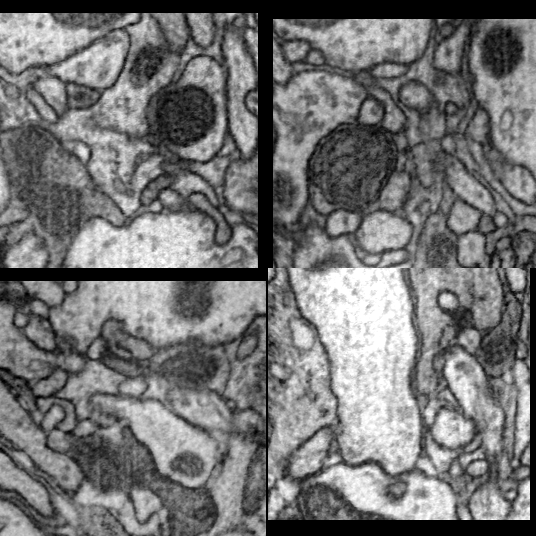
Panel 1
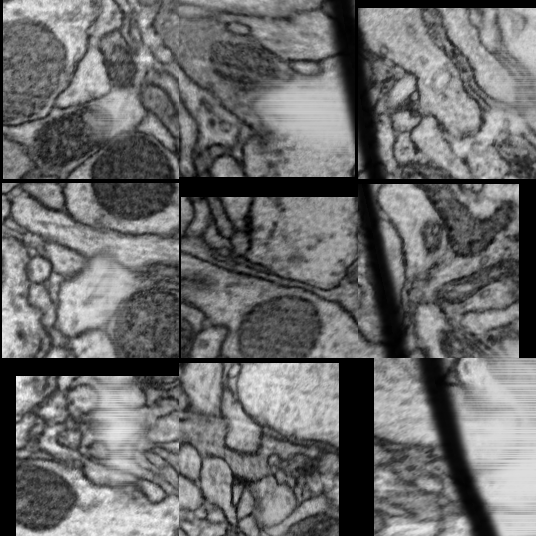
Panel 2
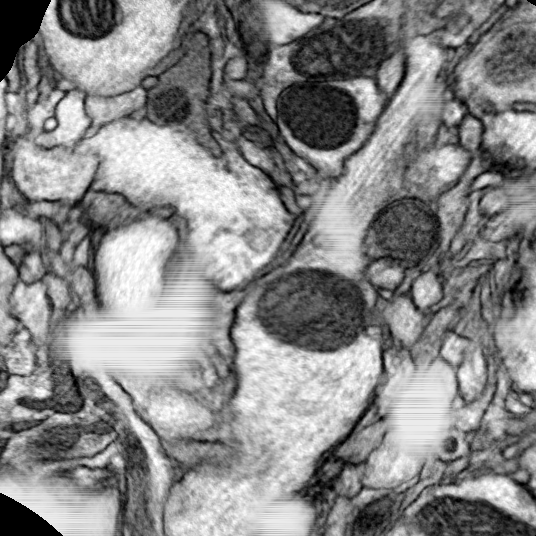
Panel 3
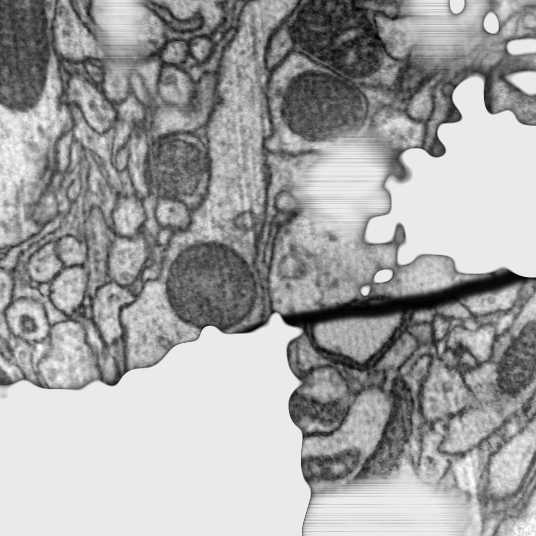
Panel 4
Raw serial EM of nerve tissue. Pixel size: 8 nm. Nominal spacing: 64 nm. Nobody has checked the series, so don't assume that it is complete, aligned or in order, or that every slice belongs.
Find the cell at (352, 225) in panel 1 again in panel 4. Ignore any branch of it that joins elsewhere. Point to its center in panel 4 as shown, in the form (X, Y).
(170, 213)

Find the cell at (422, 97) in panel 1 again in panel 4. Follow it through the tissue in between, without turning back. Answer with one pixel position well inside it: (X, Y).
(117, 73)

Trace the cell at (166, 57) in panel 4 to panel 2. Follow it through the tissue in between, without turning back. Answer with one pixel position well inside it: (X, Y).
(39, 294)

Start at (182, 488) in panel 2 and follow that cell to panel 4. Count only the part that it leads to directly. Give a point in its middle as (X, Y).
(44, 266)

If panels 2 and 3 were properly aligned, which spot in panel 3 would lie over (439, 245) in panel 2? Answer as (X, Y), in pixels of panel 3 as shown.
(89, 387)

